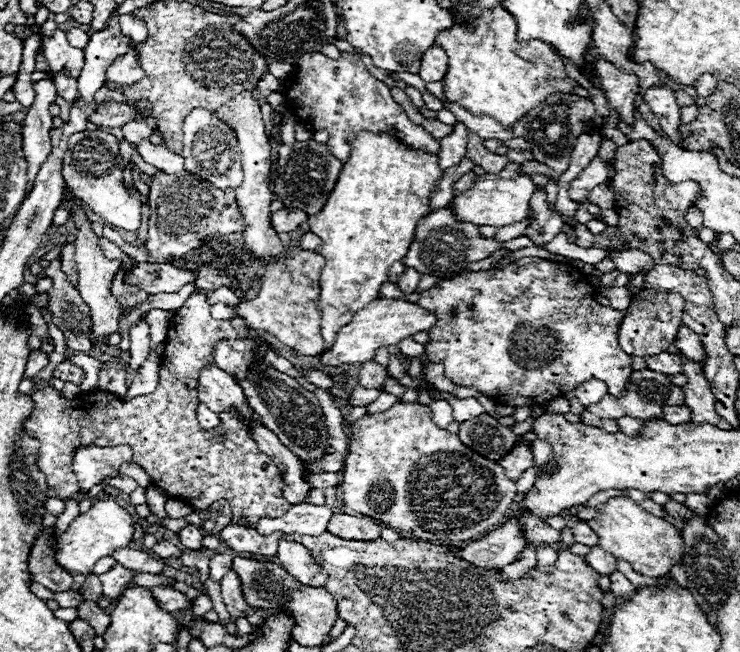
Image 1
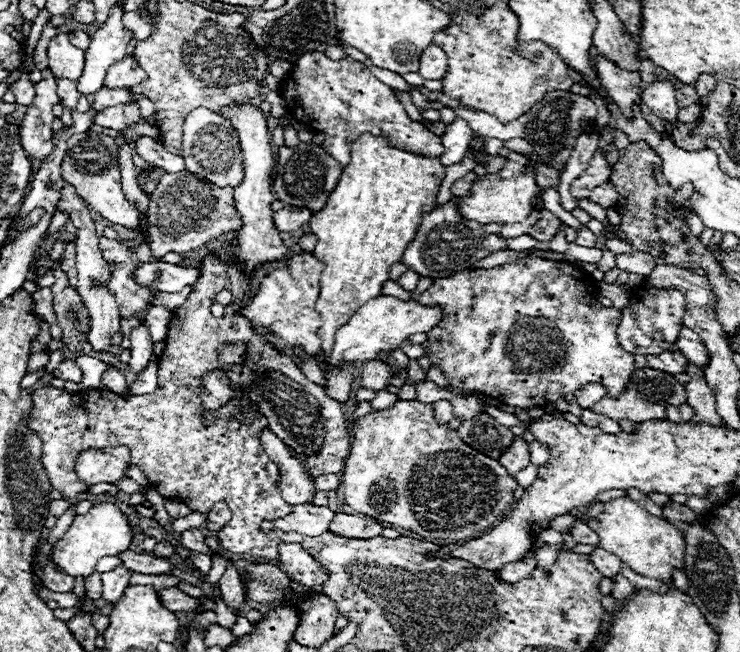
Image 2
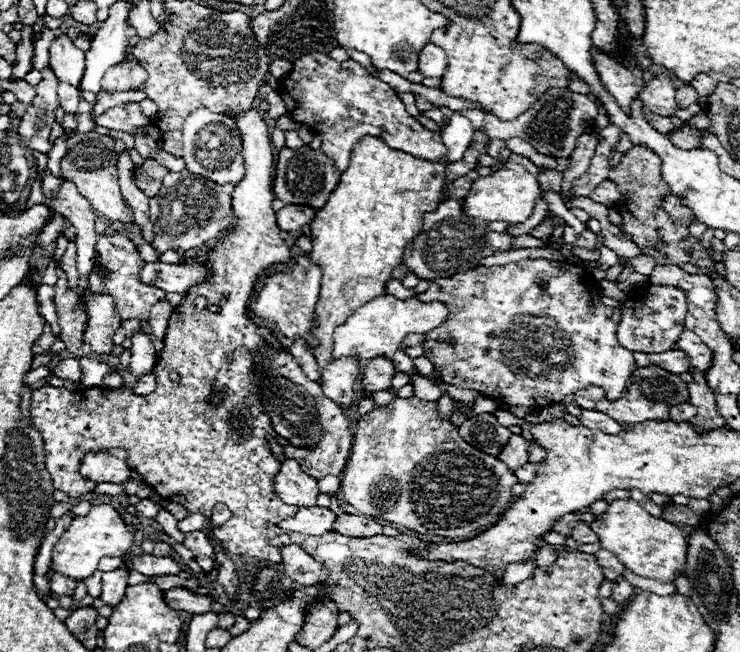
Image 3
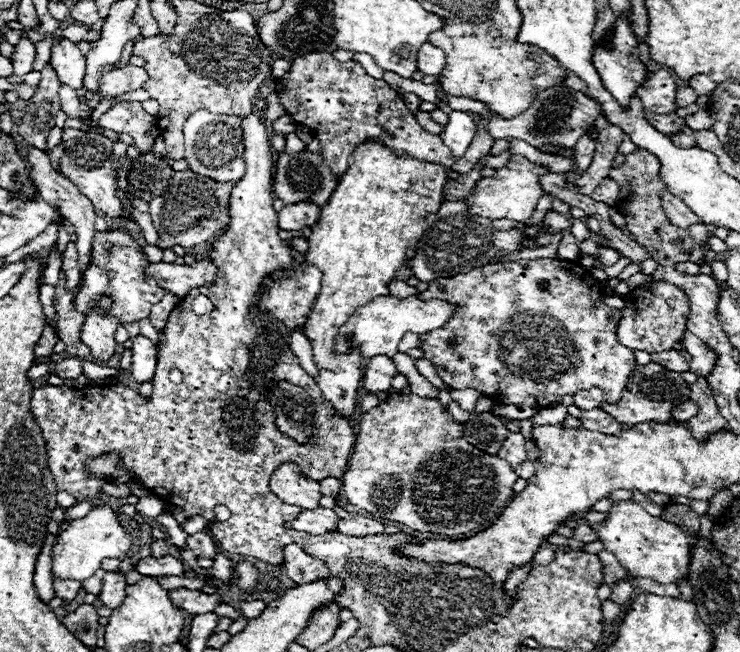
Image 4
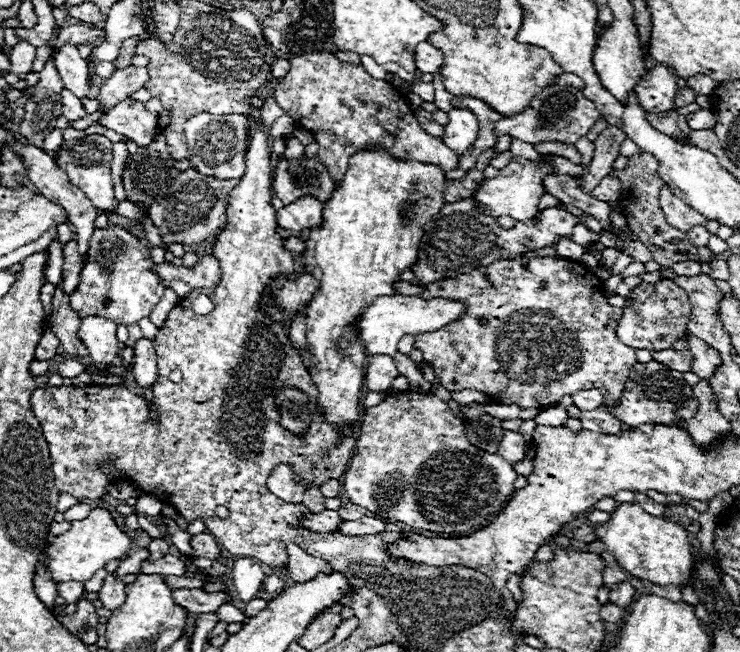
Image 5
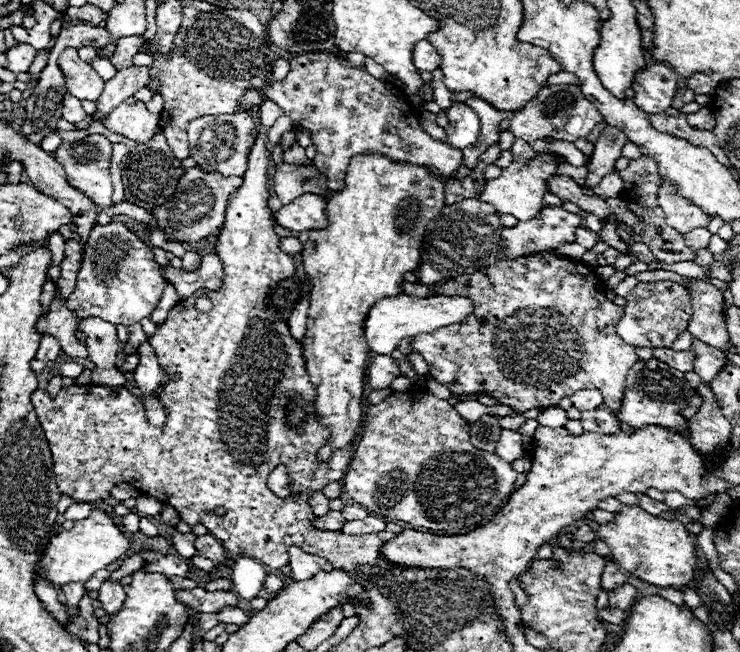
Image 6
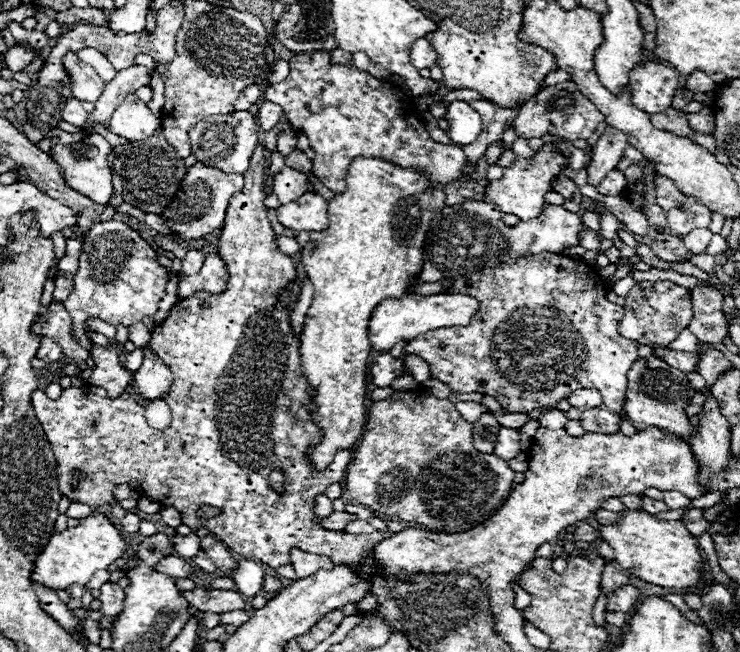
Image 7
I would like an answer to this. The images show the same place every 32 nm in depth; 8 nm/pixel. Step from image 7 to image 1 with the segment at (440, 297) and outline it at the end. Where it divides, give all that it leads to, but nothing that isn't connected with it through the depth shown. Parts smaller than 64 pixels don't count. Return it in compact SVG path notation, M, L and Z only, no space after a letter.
M376 298L366 308L362 308L358 314L354 314L354 318L346 326L342 326L338 330L334 346L322 354L320 364L324 368L328 368L328 366L344 368L350 364L364 364L374 358L374 354L380 346L382 348L398 346L400 340L404 340L416 332L428 332L436 320L438 318L434 312L428 312L414 302L404 302L404 300L396 300L396 298Z

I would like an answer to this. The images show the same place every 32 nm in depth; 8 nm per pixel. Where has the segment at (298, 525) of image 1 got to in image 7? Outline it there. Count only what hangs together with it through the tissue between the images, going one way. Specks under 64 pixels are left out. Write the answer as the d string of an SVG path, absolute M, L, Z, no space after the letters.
M332 512L328 518L320 520L320 526L328 528L328 530L344 530L346 524L350 524L354 520L358 520L358 516L348 514L348 512Z

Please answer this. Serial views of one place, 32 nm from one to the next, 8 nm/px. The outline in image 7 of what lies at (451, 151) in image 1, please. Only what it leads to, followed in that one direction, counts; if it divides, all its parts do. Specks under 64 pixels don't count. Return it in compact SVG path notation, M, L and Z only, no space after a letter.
M454 100L448 104L446 120L450 124L448 136L458 144L472 144L482 132L482 120L464 100Z

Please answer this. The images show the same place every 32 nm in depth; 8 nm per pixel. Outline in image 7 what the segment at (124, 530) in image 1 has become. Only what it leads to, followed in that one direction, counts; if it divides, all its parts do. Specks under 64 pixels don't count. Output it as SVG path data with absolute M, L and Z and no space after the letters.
M92 512L78 526L68 528L66 532L54 534L50 538L44 552L38 556L38 562L34 562L34 574L30 576L30 580L32 584L40 584L54 592L66 590L66 586L72 584L84 586L90 582L96 570L106 570L108 564L112 564L124 554L124 550L126 550L126 542L122 540L120 530L104 514Z

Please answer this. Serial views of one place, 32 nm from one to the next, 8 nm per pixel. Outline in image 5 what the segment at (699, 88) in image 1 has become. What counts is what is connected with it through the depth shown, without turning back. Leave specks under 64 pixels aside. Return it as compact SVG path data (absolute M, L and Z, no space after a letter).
M696 74L688 78L688 88L692 88L696 94L706 94L710 96L714 92L714 88L718 86L718 82L714 82L710 76L706 74Z

